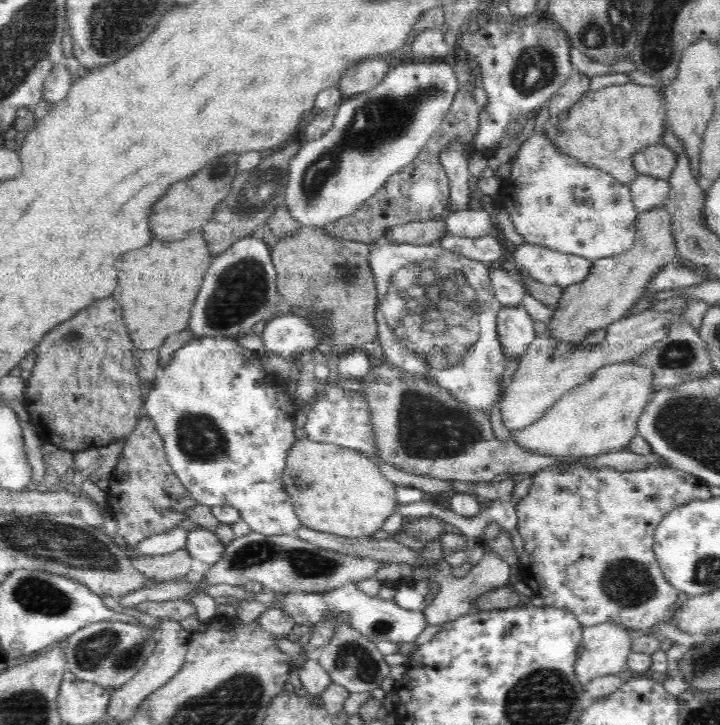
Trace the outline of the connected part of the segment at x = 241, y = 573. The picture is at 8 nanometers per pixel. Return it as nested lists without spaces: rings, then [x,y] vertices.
[[[250,531],[247,535],[235,537],[226,546],[225,550],[216,564],[212,564],[210,570],[206,572],[205,578],[200,582],[200,588],[192,594],[188,599],[182,598],[182,601],[188,600],[195,606],[200,622],[209,622],[217,612],[221,609],[214,603],[214,599],[205,593],[205,588],[211,584],[230,584],[232,586],[245,585],[248,581],[258,582],[264,585],[268,591],[290,594],[306,594],[328,592],[337,588],[342,588],[349,582],[357,583],[364,580],[373,579],[373,575],[385,563],[372,558],[360,558],[359,556],[346,556],[335,550],[320,548],[311,542],[300,539],[296,535],[296,531],[288,534],[279,534],[274,536],[266,536],[260,532]]]

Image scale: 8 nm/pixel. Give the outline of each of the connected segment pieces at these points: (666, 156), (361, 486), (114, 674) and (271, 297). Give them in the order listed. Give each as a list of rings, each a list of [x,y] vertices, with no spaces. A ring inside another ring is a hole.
[[[662,142],[644,147],[632,158],[638,174],[662,179],[668,179],[673,173],[677,160],[678,155],[674,153],[674,150]]]
[[[310,439],[298,441],[289,450],[287,465],[283,472],[284,490],[300,522],[314,530],[337,534],[348,538],[371,536],[381,530],[384,521],[396,510],[396,485],[382,474],[380,468],[364,453],[343,446],[314,442]]]
[[[103,620],[83,626],[67,636],[65,652],[67,669],[77,680],[92,682],[102,688],[120,688],[142,668],[146,658],[154,652],[158,642],[157,634],[150,633],[136,623]]]
[[[253,233],[250,237],[244,237],[233,242],[232,246],[229,246],[224,252],[213,257],[205,274],[203,283],[200,287],[200,292],[198,292],[195,304],[193,305],[193,310],[191,311],[191,318],[188,326],[188,330],[193,333],[192,340],[196,340],[196,338],[238,338],[239,336],[251,333],[251,329],[255,324],[258,324],[258,322],[262,320],[266,321],[272,318],[274,310],[277,306],[280,306],[278,296],[279,293],[276,288],[276,267],[274,267],[274,263],[272,263],[271,251],[266,245],[266,242],[263,239],[254,237]]]

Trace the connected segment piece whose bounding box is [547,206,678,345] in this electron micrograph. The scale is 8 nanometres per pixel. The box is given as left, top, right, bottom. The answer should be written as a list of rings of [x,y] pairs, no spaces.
[[[667,206],[638,213],[635,241],[628,250],[611,257],[592,261],[588,276],[564,288],[560,304],[547,324],[547,336],[560,343],[582,345],[588,334],[606,330],[609,325],[623,319],[635,303],[646,295],[648,282],[663,266],[677,261],[676,243],[671,229]]]

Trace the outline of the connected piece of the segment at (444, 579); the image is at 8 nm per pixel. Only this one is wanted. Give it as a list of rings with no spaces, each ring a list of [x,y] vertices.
[[[488,551],[472,567],[472,570],[468,572],[467,576],[464,576],[464,578],[455,578],[450,576],[453,571],[452,567],[444,560],[441,560],[438,572],[433,576],[434,580],[439,584],[438,593],[434,596],[432,602],[422,610],[426,621],[428,621],[428,625],[442,625],[470,613],[472,608],[471,604],[474,599],[486,591],[491,591],[492,589],[506,585],[510,581],[510,567],[500,555],[494,553],[494,551]]]

